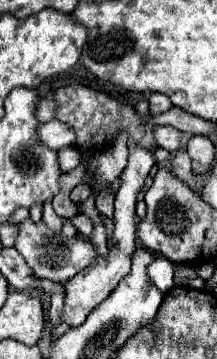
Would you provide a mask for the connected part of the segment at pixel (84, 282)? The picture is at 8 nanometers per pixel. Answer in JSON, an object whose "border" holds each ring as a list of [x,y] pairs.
{"border":[[[131,144],[129,148],[129,162],[127,168],[121,172],[119,180],[121,180],[121,188],[115,194],[115,218],[113,218],[113,234],[111,234],[111,248],[107,252],[107,256],[97,256],[95,264],[91,264],[91,268],[85,268],[83,272],[79,272],[79,276],[73,276],[71,280],[65,282],[65,306],[61,312],[59,322],[67,324],[69,328],[79,326],[87,314],[101,304],[111,290],[119,284],[119,280],[131,270],[131,256],[137,248],[137,218],[135,218],[135,204],[137,204],[137,194],[145,184],[145,178],[149,176],[151,166],[155,164],[153,154],[139,148],[137,144]]]}

